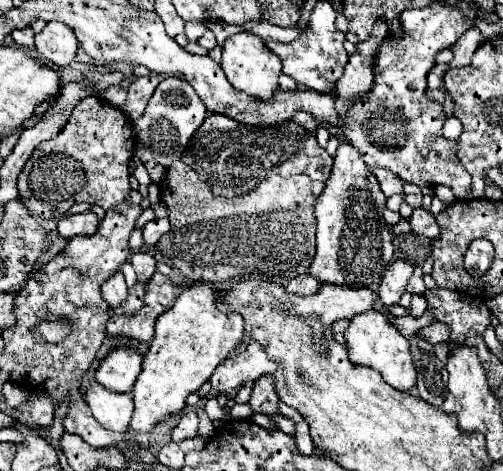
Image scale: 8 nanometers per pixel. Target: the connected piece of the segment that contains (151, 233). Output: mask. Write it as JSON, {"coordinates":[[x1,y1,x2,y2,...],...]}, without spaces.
{"coordinates":[[162,218,162,220,152,220,152,222,148,222,144,228,142,228,142,236,144,236,144,244,146,246,154,246,158,240,160,240,160,236,164,234,164,232,168,232,170,230,170,222,168,222,168,218]]}

